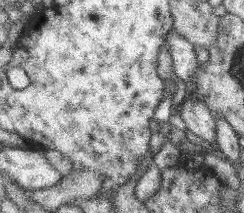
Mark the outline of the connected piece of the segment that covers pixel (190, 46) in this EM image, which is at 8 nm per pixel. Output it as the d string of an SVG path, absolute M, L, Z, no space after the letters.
M174 29L168 33L165 42L173 59L173 72L184 82L197 83L200 64L196 60L195 44Z

